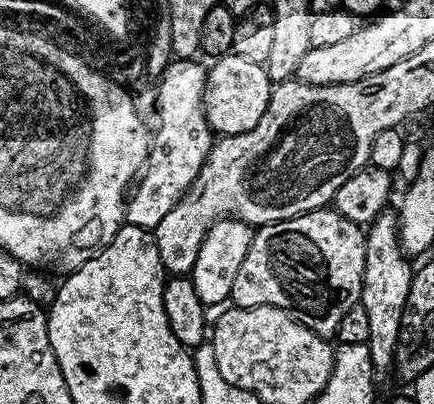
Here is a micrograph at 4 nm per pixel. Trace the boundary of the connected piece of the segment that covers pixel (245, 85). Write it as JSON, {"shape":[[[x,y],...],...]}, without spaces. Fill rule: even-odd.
{"shape":[[[234,54],[219,56],[216,64],[208,67],[208,81],[204,88],[204,115],[217,136],[246,133],[262,121],[266,105],[272,96],[273,82],[268,77],[265,64],[246,61]]]}

